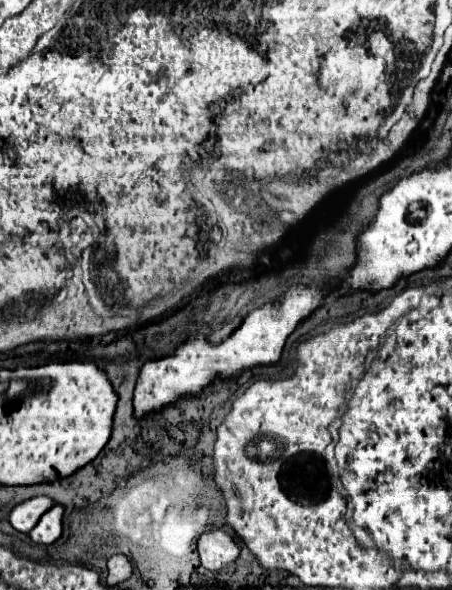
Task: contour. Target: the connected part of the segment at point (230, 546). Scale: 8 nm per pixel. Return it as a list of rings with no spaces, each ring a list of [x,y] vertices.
[[[223,530],[205,532],[199,538],[197,550],[201,556],[201,564],[211,572],[223,570],[227,564],[235,562],[241,552],[241,548],[235,544],[235,540]]]

